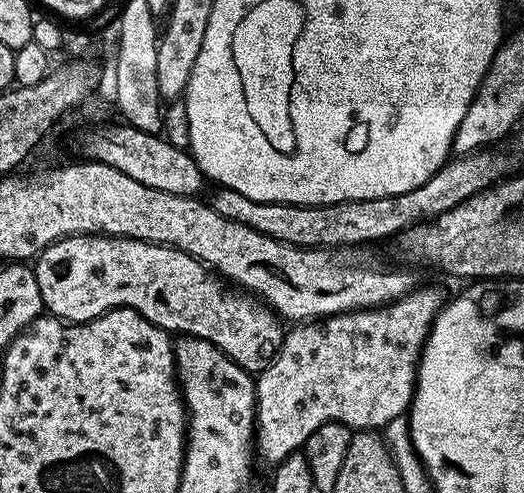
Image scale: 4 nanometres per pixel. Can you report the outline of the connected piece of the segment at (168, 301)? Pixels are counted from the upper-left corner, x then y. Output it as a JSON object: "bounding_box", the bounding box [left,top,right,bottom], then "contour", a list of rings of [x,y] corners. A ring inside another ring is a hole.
{"bounding_box":[33,234,285,372],"contour":[[[75,234],[45,247],[34,259],[33,269],[46,313],[64,322],[92,322],[108,310],[130,308],[172,335],[209,340],[209,344],[228,354],[248,372],[263,371],[283,349],[285,326],[270,306],[256,295],[228,284],[198,258],[176,246],[160,246],[158,242],[142,242],[109,234]]]}

